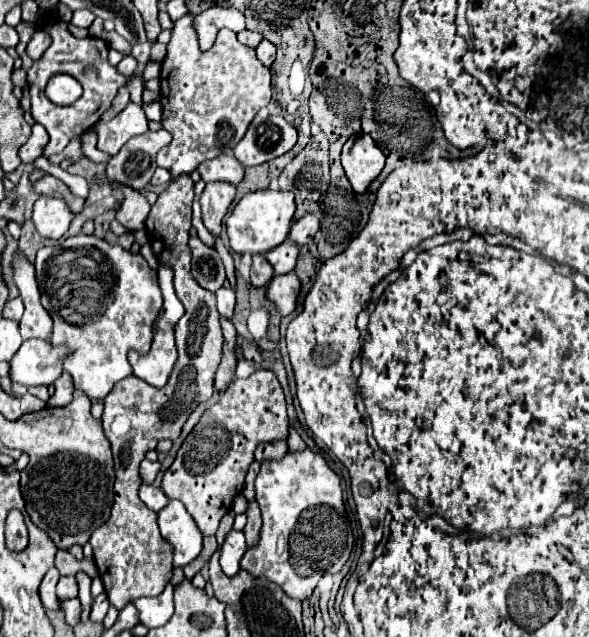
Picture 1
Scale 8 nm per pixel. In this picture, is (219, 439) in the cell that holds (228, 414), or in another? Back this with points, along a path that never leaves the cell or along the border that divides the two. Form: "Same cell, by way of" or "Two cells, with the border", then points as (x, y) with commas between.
Same cell, by way of (220, 424)

